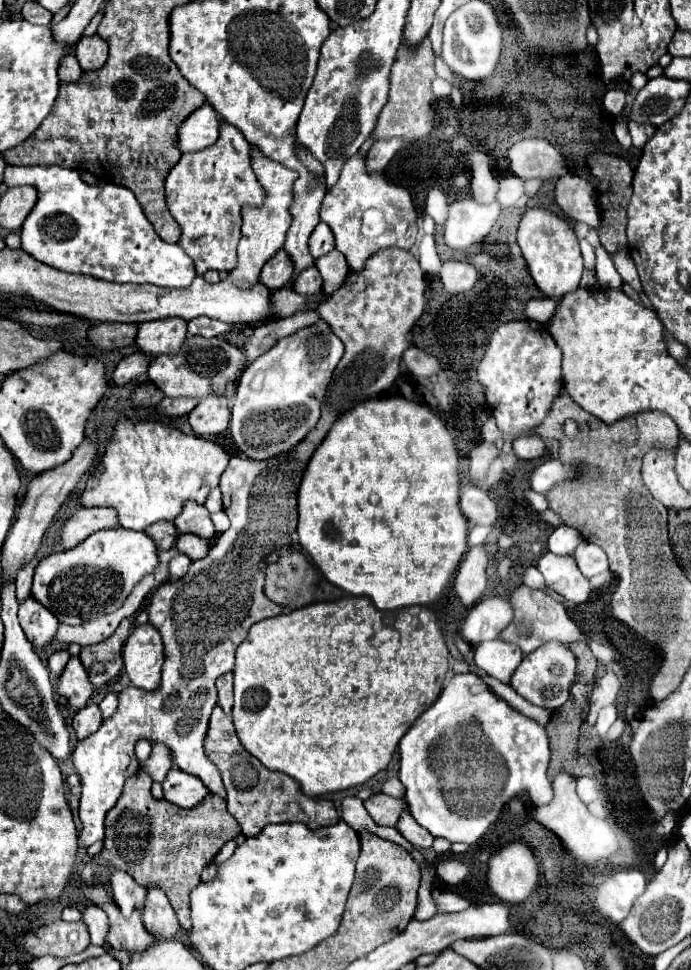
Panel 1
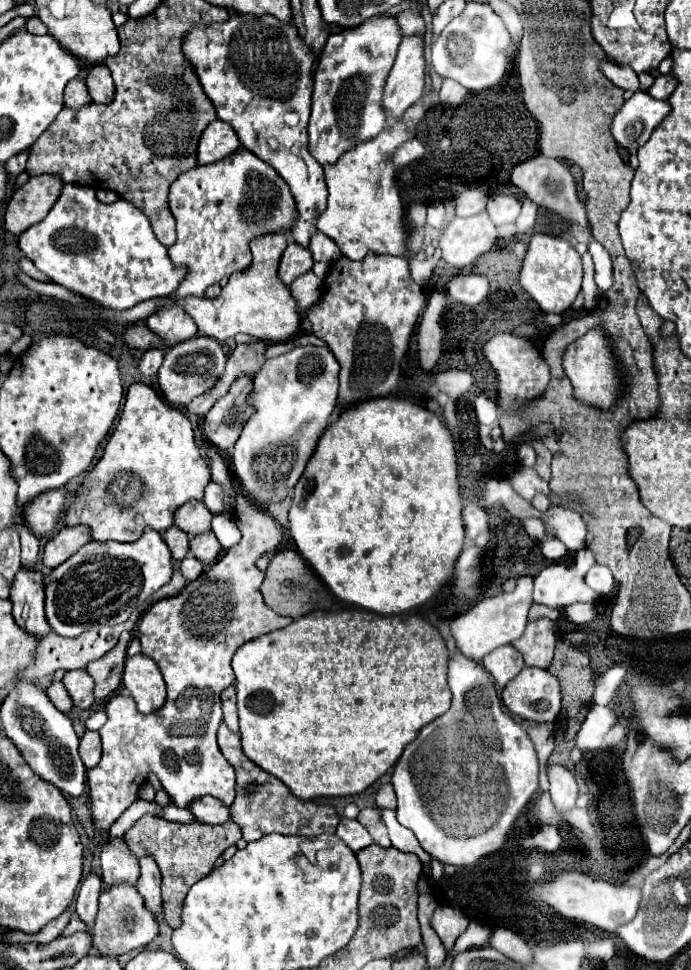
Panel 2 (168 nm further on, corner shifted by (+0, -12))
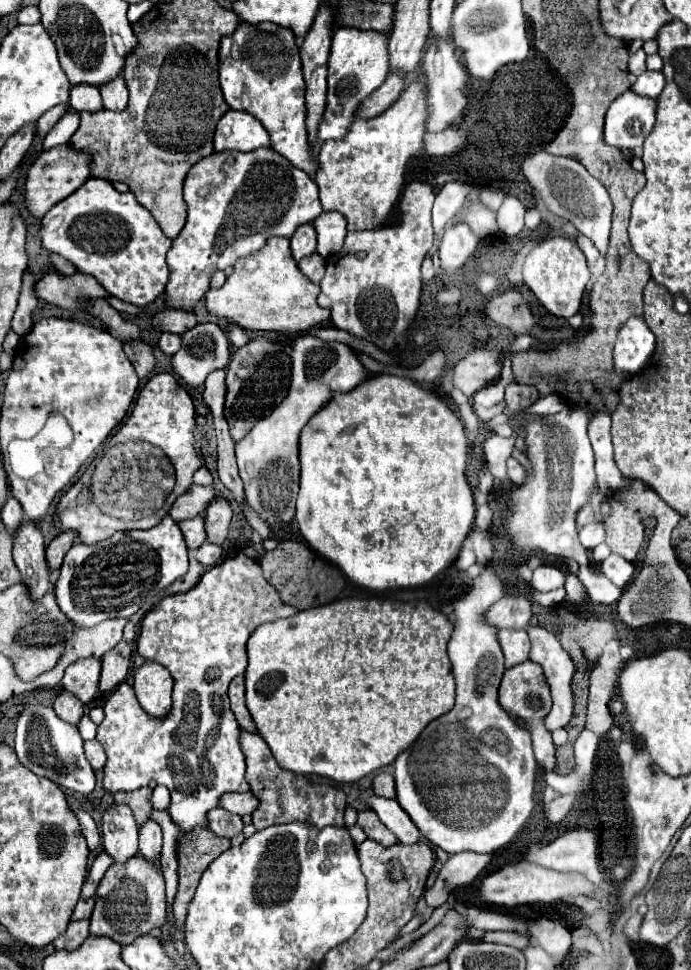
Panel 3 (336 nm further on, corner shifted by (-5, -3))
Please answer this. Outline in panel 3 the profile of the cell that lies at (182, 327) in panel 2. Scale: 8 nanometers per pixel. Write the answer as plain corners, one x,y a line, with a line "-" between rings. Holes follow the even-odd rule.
267,147
249,153
241,151
211,153
209,157
197,161
185,177
183,199
187,203
187,223
183,231
173,239
173,247
167,253
167,265
171,275
165,287
165,305
169,309
187,313
193,313
195,305
209,291
209,281
215,271
233,267
239,259
253,255
273,235
291,237
299,225
315,221
315,217
323,213
321,203
317,199
315,181
305,171
293,167
291,163
287,165
287,159
283,155

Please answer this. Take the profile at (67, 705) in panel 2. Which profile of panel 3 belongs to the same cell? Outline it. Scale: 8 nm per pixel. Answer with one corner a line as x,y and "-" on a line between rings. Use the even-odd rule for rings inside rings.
61,689
55,695
53,709
57,711
57,715
61,719
65,719
67,723
73,723
73,725
77,725
81,715
83,715
83,703
77,697
73,697
69,691
65,691
65,689

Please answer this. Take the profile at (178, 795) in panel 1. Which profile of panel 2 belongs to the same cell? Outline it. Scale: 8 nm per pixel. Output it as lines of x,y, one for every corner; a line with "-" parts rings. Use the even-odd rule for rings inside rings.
204,796
202,800
196,800
188,810
204,824
226,824
230,822
232,816
230,806
226,806
224,802
212,796

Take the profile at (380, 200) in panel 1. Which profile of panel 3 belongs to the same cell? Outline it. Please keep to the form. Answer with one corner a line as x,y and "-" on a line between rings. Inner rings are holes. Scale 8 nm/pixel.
421,67
415,81
381,115
357,119
353,131
341,141
323,143
319,151
319,171
315,183
323,211
337,211
347,219
347,231
381,229
399,201
405,165
410,158
425,155
423,133
427,119
427,83

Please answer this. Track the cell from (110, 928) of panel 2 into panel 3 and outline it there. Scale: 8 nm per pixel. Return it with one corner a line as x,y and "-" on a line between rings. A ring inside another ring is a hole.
139,855
127,863
113,863
95,893
95,909
91,915
91,935
109,937
119,945
129,945
137,937
165,923
165,881
153,863
145,863

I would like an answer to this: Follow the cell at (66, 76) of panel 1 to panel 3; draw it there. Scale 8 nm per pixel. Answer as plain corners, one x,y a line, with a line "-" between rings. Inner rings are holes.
73,85
69,105
77,111
99,111
103,109
99,89
91,85

